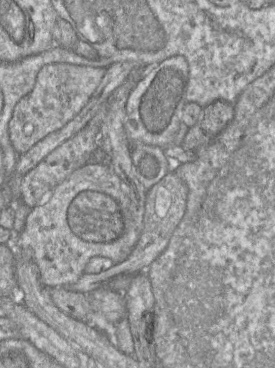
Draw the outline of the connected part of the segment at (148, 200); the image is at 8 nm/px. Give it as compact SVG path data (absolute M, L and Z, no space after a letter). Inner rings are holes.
M169 171L157 184L155 184L148 192L146 192L145 195L145 215L144 215L144 224L143 224L143 231L139 237L139 240L136 244L136 246L134 247L133 251L131 252L131 254L128 256L128 258L118 264L115 264L114 266L112 266L111 268L102 271L100 273L96 273L96 274L83 274L79 280L77 282L75 282L74 284L68 286L68 287L55 287L55 288L68 288L69 290L73 290L75 292L80 292L83 294L88 294L91 293L93 290L97 289L97 288L101 288L101 287L105 287L106 284L111 281L114 278L118 278L120 276L124 276L124 275L135 275L139 272L145 271L147 270L147 268L150 266L150 264L165 250L165 248L167 247L169 240L172 236L172 234L174 233L175 229L178 227L178 225L180 224L180 222L182 221L185 211L186 211L186 206L187 206L187 197L188 197L188 188L187 185L184 183L184 181L174 172L174 171Z

